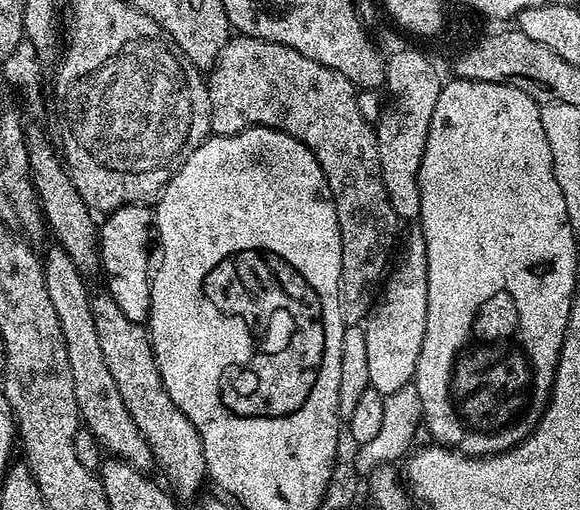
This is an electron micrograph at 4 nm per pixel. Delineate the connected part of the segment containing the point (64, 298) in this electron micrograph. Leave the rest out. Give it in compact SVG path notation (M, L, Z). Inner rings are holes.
M51 246L46 256L44 252L42 273L48 286L48 298L52 298L56 318L60 318L62 323L62 333L68 350L68 366L72 370L72 386L76 390L81 423L90 429L91 434L111 457L124 460L134 468L153 469L155 462L152 450L136 426L128 406L124 406L124 398L120 398L120 390L116 390L116 382L108 371L108 362L104 362L100 338L96 338L96 322L92 318L90 305L92 292L91 289L86 289L87 281L82 273L76 270L72 258L68 258L65 250L57 246Z

